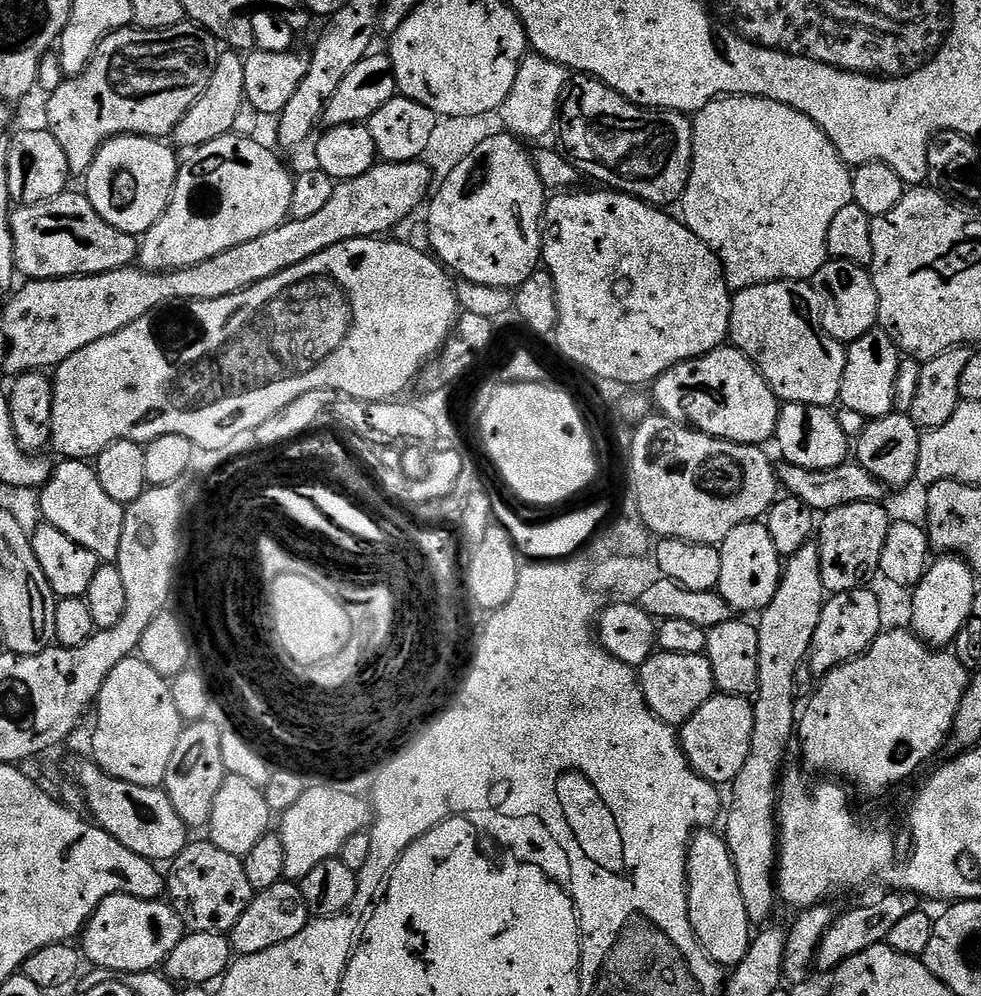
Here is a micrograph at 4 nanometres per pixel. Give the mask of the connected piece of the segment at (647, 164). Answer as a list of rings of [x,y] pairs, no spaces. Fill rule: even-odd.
[[[581,75],[571,81],[563,97],[558,113],[559,132],[559,147],[581,177],[589,176],[605,189],[635,196],[653,206],[675,205],[684,195],[692,169],[692,125],[687,115],[638,108],[605,88],[600,81]]]

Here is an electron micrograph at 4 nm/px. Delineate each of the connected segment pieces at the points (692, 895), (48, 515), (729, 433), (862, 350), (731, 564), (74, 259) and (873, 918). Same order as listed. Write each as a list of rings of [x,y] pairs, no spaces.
[[[716,830],[697,831],[688,846],[688,917],[704,952],[721,969],[731,970],[746,958],[754,939],[754,925],[746,914],[728,844],[719,831],[712,831]]]
[[[65,459],[64,464],[56,464],[51,478],[39,489],[40,512],[47,523],[53,524],[66,538],[78,542],[86,550],[90,550],[102,562],[114,562],[118,558],[118,546],[122,546],[122,526],[124,525],[125,505],[114,502],[106,490],[102,490],[102,482],[98,482],[98,474],[91,463],[83,460]]]
[[[721,346],[713,350],[713,352],[707,352],[705,356],[699,356],[693,360],[687,360],[678,366],[674,366],[670,370],[666,370],[651,385],[650,396],[654,401],[655,407],[657,404],[657,406],[660,407],[657,409],[659,409],[663,415],[667,416],[669,420],[687,422],[693,429],[695,429],[695,431],[704,432],[707,436],[716,436],[719,440],[729,440],[735,444],[755,444],[757,446],[767,445],[767,440],[769,443],[769,441],[775,437],[778,418],[780,417],[780,410],[782,407],[781,401],[777,400],[776,395],[770,390],[766,378],[762,378],[762,374],[754,367],[754,365],[752,365],[750,358],[746,358],[737,348],[731,346]]]
[[[873,330],[862,338],[851,341],[846,348],[846,370],[842,374],[839,403],[850,410],[858,410],[866,418],[888,416],[894,402],[894,382],[902,353],[883,330]]]
[[[753,522],[734,526],[730,534],[718,545],[722,558],[722,578],[720,579],[719,594],[733,613],[759,614],[774,598],[780,585],[782,557],[774,550],[774,538],[770,538],[767,523]]]
[[[66,190],[45,204],[20,206],[11,213],[16,271],[28,280],[98,276],[135,265],[137,237],[110,226],[92,208],[87,195]]]
[[[895,890],[889,896],[876,900],[873,904],[864,904],[861,908],[852,908],[835,917],[826,934],[820,939],[814,961],[815,971],[835,973],[842,962],[854,958],[854,954],[862,954],[862,950],[870,950],[870,946],[878,946],[887,941],[890,930],[894,930],[897,922],[902,922],[906,914],[917,911],[918,900],[911,892]]]

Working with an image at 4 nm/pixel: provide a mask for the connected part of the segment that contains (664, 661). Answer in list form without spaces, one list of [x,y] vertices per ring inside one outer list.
[[[657,651],[638,669],[640,693],[649,711],[663,722],[673,726],[682,726],[696,711],[714,695],[716,683],[710,670],[708,657],[701,654],[670,654]]]

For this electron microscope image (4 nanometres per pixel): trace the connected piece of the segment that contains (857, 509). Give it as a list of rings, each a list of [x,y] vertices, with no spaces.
[[[858,502],[823,513],[818,524],[818,543],[825,593],[835,594],[863,588],[872,575],[875,577],[879,573],[882,546],[886,546],[889,523],[885,505],[880,502]]]

